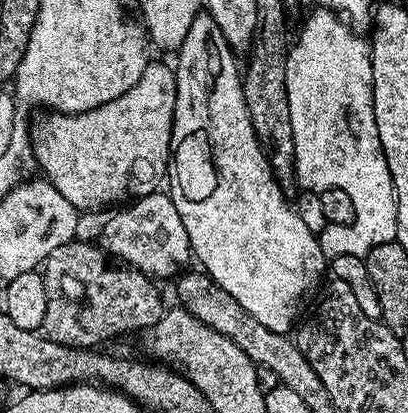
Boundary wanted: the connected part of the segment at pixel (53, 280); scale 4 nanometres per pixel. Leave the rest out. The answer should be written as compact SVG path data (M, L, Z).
M82 239L70 241L65 243L65 247L57 247L57 251L50 253L42 266L47 302L41 333L50 341L73 345L76 349L99 347L102 346L102 341L111 341L122 333L138 334L140 331L146 331L163 317L165 304L163 305L163 297L155 286L158 284L140 269L132 269L122 263L112 263L108 254L98 244L95 245L90 245Z

